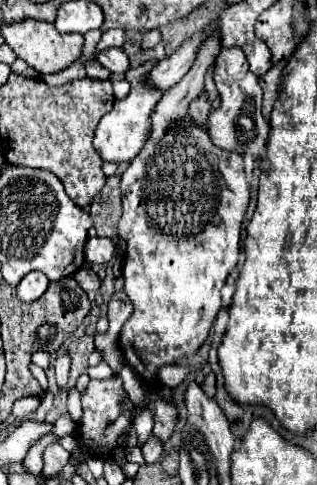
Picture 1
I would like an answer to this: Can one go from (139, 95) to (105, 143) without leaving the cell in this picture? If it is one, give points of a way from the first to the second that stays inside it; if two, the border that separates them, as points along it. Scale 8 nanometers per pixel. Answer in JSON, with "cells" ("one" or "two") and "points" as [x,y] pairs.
{"cells":"one","points":[[109,147]]}

